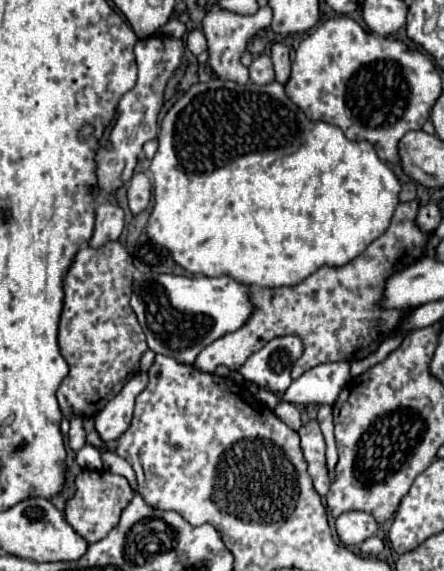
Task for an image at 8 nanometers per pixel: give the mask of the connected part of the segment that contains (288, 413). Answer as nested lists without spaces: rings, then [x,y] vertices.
[[[280,403],[280,405],[274,409],[274,413],[276,413],[288,427],[292,427],[294,431],[298,431],[298,429],[302,427],[300,413],[298,413],[298,409],[296,409],[292,403]]]

